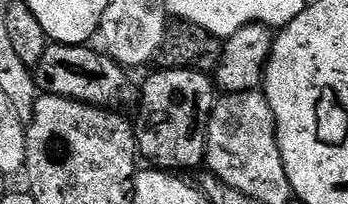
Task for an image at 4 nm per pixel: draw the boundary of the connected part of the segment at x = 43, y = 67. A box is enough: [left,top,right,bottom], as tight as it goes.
[33,44,137,111]

